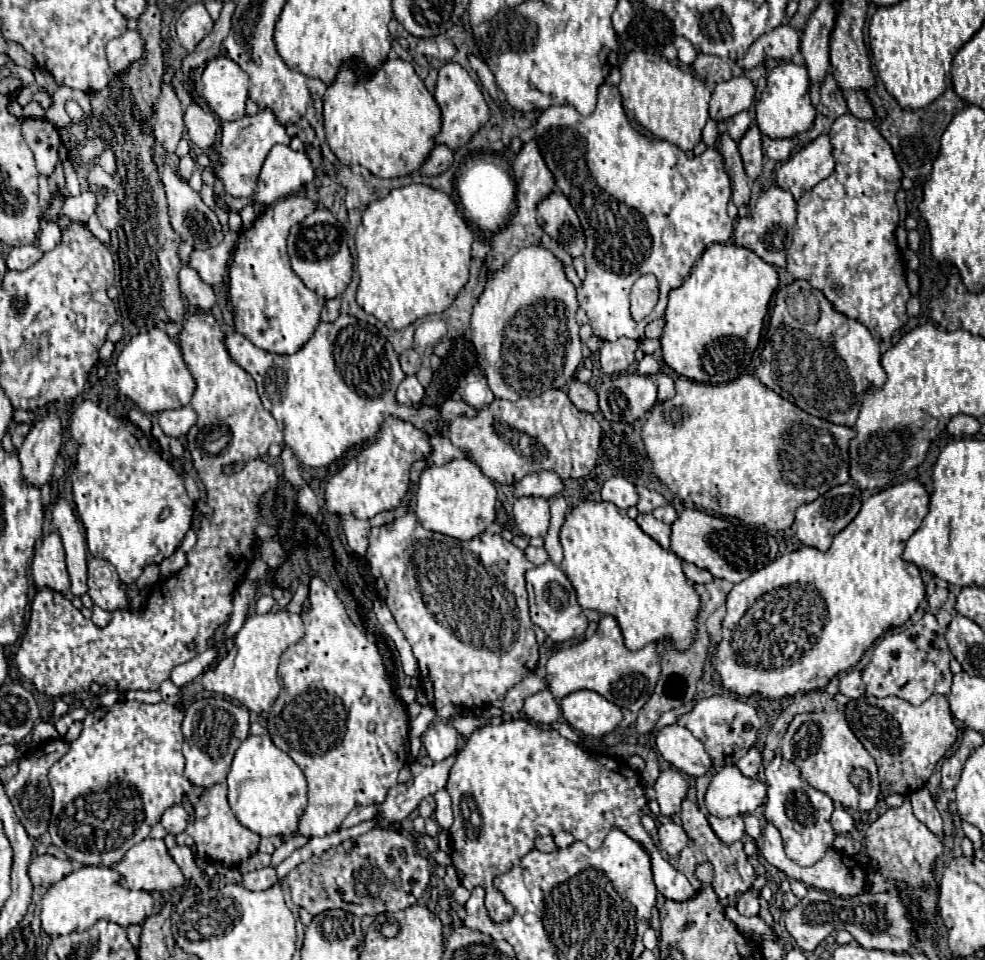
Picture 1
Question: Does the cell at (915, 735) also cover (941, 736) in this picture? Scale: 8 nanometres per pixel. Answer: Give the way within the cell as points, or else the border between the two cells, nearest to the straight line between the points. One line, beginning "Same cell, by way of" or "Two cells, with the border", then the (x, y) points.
Same cell, by way of (927, 740)

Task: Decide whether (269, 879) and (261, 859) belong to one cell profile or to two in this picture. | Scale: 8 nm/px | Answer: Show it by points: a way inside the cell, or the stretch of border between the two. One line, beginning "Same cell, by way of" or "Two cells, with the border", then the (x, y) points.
Two cells, with the border (242, 873), (252, 872), (253, 870), (258, 870), (264, 867), (270, 867)

